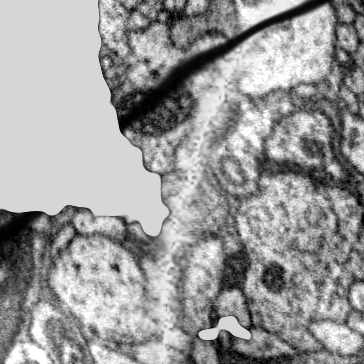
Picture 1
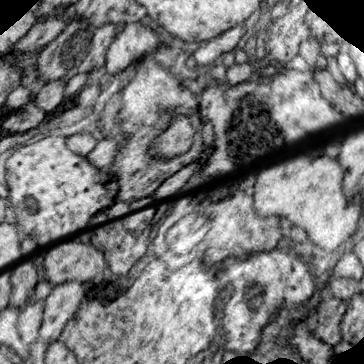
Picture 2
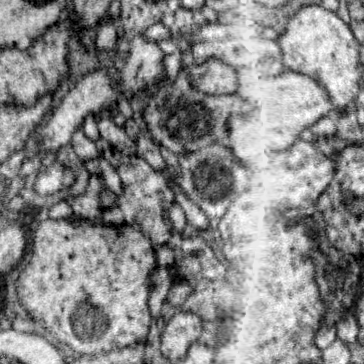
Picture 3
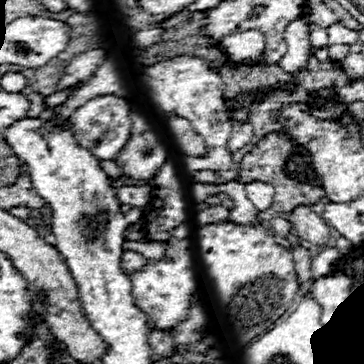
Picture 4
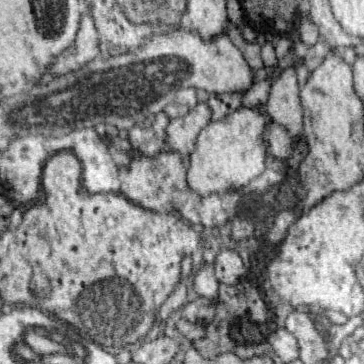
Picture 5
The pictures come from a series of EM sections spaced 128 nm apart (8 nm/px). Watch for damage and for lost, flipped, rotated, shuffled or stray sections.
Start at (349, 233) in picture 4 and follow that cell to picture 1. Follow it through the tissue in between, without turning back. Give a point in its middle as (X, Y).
(232, 305)

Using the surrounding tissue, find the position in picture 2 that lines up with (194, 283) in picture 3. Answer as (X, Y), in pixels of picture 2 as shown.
(111, 240)

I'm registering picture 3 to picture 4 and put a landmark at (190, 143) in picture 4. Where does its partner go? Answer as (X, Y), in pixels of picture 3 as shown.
(243, 214)

